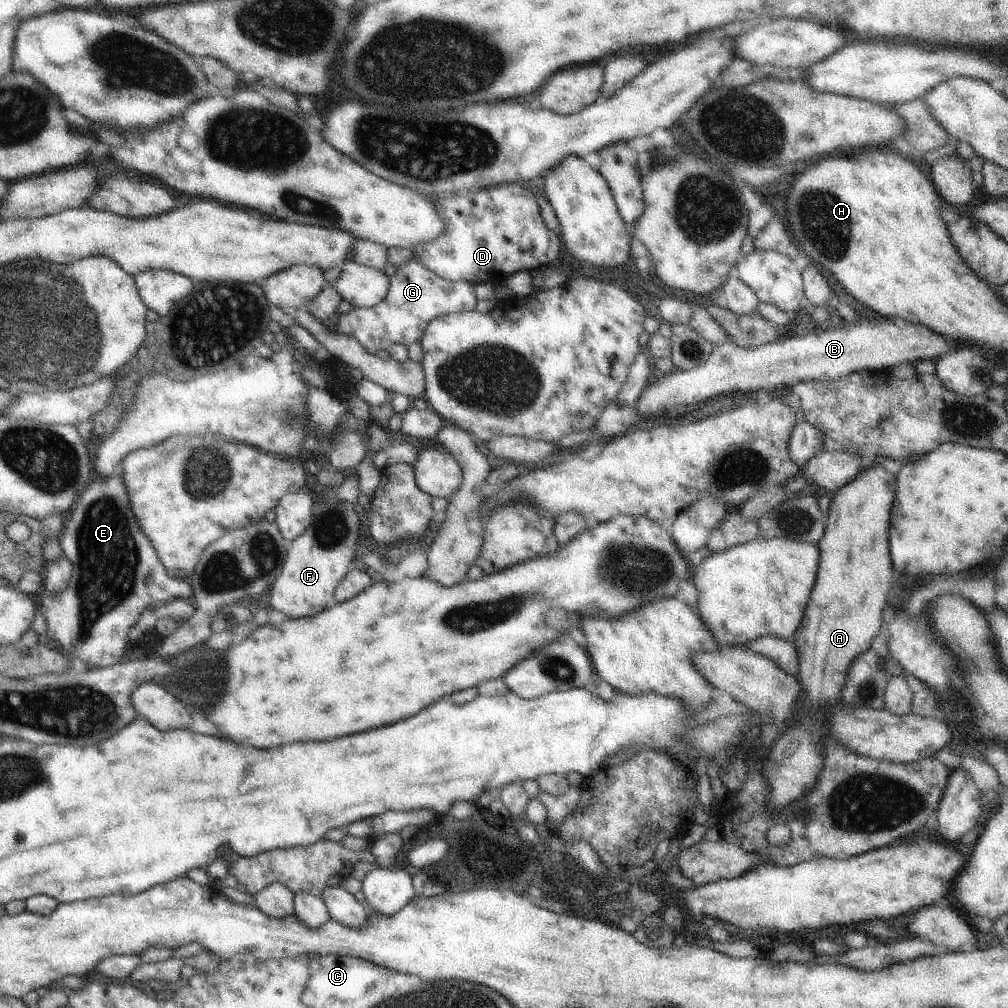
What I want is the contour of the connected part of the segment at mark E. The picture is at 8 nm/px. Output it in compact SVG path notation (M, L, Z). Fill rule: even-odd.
M115 473L110 478L93 478L84 495L65 519L64 530L60 534L60 546L64 556L70 560L73 572L64 592L48 594L41 592L37 600L40 611L46 618L46 635L60 646L62 654L68 654L75 669L104 668L116 665L128 648L128 633L139 621L146 608L156 604L168 604L175 599L193 599L188 580L179 581L168 576L164 564L158 558L152 542L140 529L140 524L132 512L124 476Z

